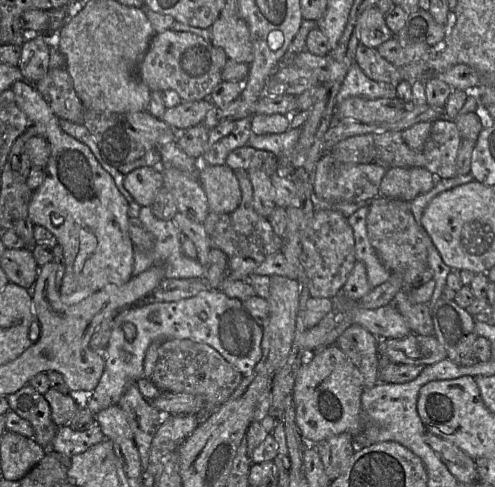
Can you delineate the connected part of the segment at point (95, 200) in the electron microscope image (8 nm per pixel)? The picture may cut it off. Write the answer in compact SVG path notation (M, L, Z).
M20 80L12 85L11 90L19 108L27 116L30 124L36 126L40 135L46 138L51 149L45 167L45 178L32 193L28 216L34 225L48 229L63 249L65 272L59 287L62 300L67 304L77 303L86 298L91 291L112 289L111 287L128 283L133 277L134 268L134 245L128 232L129 203L117 188L112 176L96 160L90 148L62 130L59 118L34 84Z

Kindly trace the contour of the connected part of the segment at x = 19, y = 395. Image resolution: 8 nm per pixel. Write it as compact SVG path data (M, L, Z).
M26 384L13 394L6 396L9 409L27 420L34 430L34 441L44 449L51 449L51 442L58 426L51 419L51 409L47 400L30 384Z

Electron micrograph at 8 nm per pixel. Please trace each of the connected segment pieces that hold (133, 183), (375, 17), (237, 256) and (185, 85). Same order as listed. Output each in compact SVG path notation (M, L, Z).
M160 167L135 169L125 175L123 184L141 207L151 206L163 187L162 169Z
M377 7L368 8L361 13L358 20L360 44L377 49L393 37L394 33L387 26L384 15Z
M233 170L241 189L241 202L231 213L209 212L204 227L211 249L219 249L228 257L226 280L246 280L269 256L281 251L282 237L278 236L269 220L259 215L253 208L253 187L247 171Z
M168 29L153 36L137 72L151 91L172 89L182 101L198 101L210 99L212 91L223 81L221 74L227 60L228 56L222 48L214 46L203 37Z

